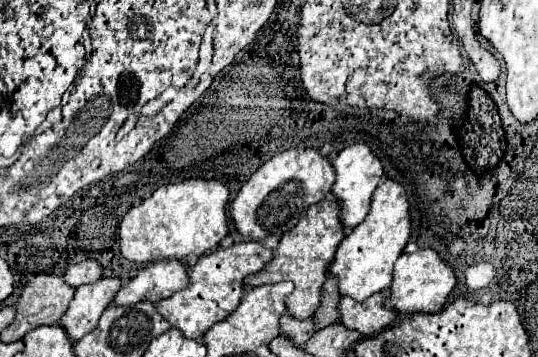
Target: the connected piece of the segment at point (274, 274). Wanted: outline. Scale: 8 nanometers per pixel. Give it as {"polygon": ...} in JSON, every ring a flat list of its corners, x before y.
{"polygon":[[331,195,311,205,305,217,301,217,293,229,283,233,279,247,273,251,273,259,259,273,245,277,245,287,259,287,259,285,289,279,293,281,295,291,285,299,287,313,293,315,295,319,309,319,319,305,319,291,323,281,327,279,327,265,335,257,337,245,345,237,345,231,337,215,339,215,339,205]]}

